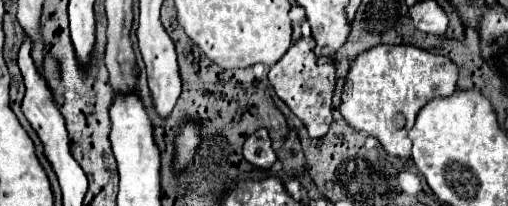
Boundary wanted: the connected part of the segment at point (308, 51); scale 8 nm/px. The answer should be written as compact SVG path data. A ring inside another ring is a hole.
M300 37L288 53L270 69L268 79L276 91L276 95L290 107L290 111L300 117L310 133L310 137L324 137L330 123L332 123L332 93L334 93L334 61L330 57L316 57L314 55L314 39Z

